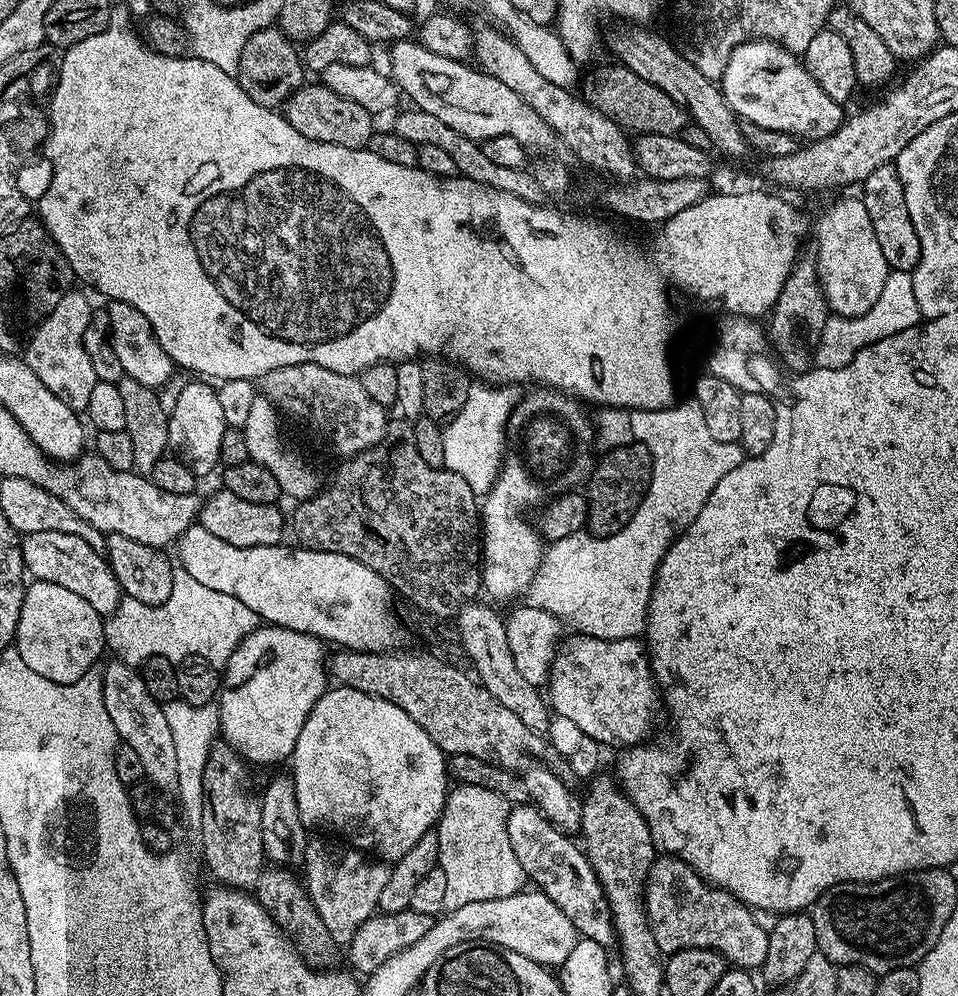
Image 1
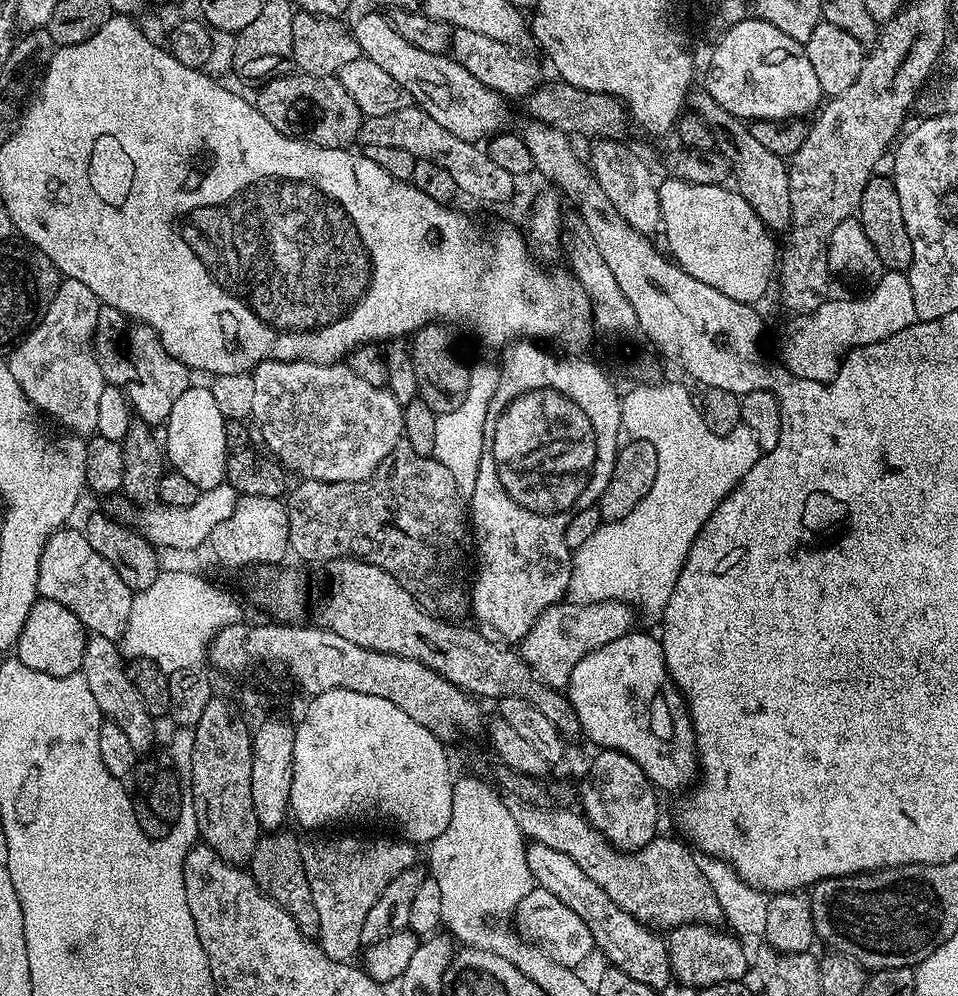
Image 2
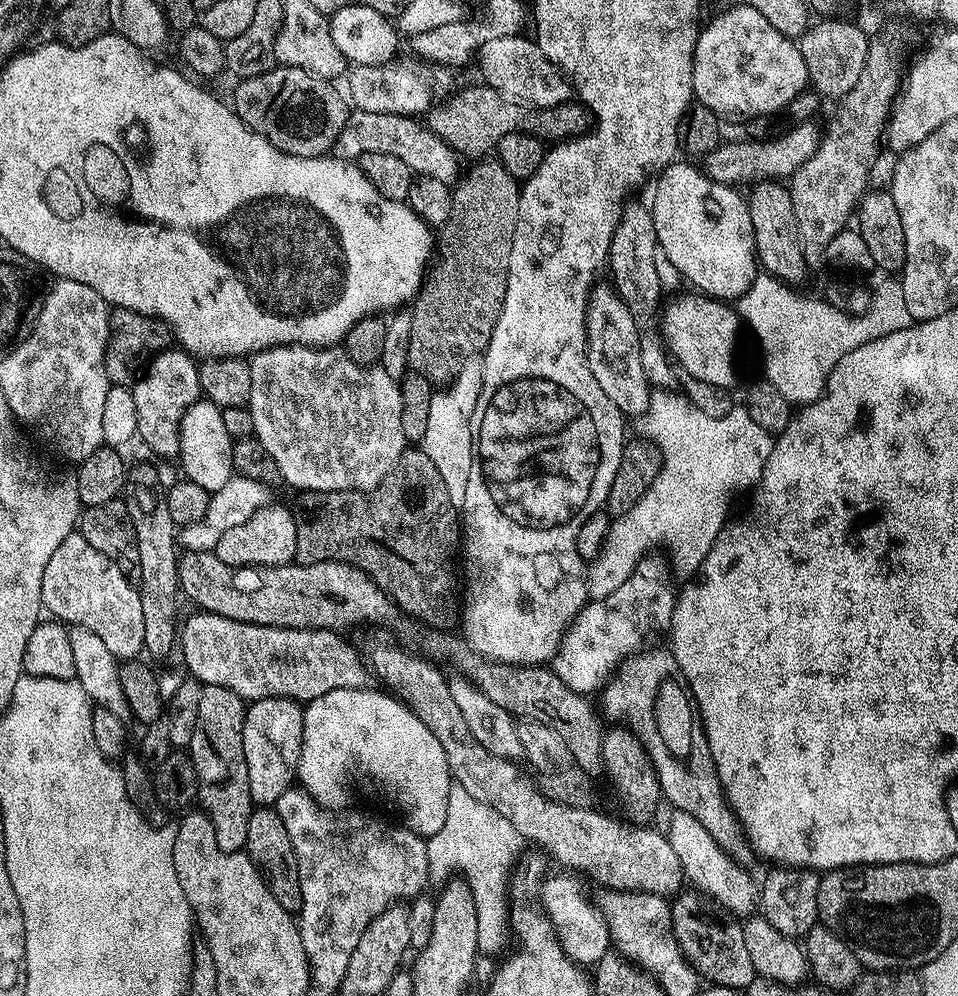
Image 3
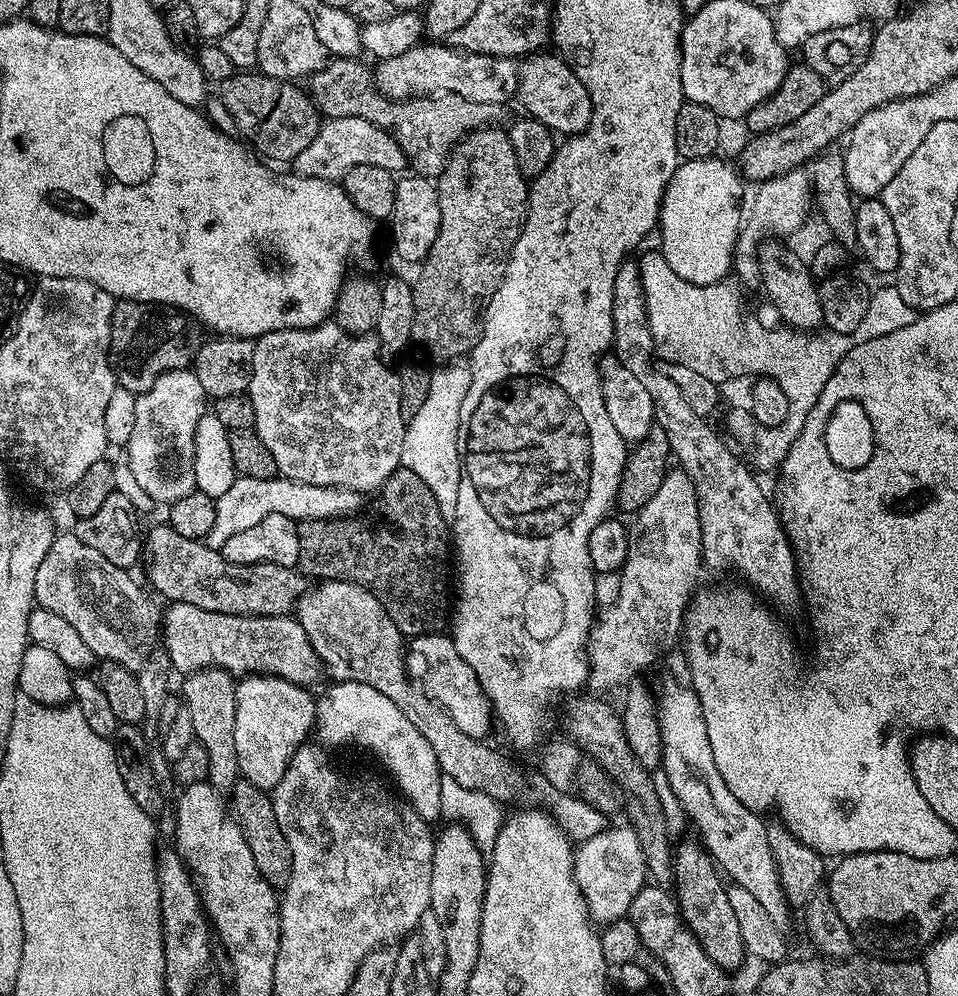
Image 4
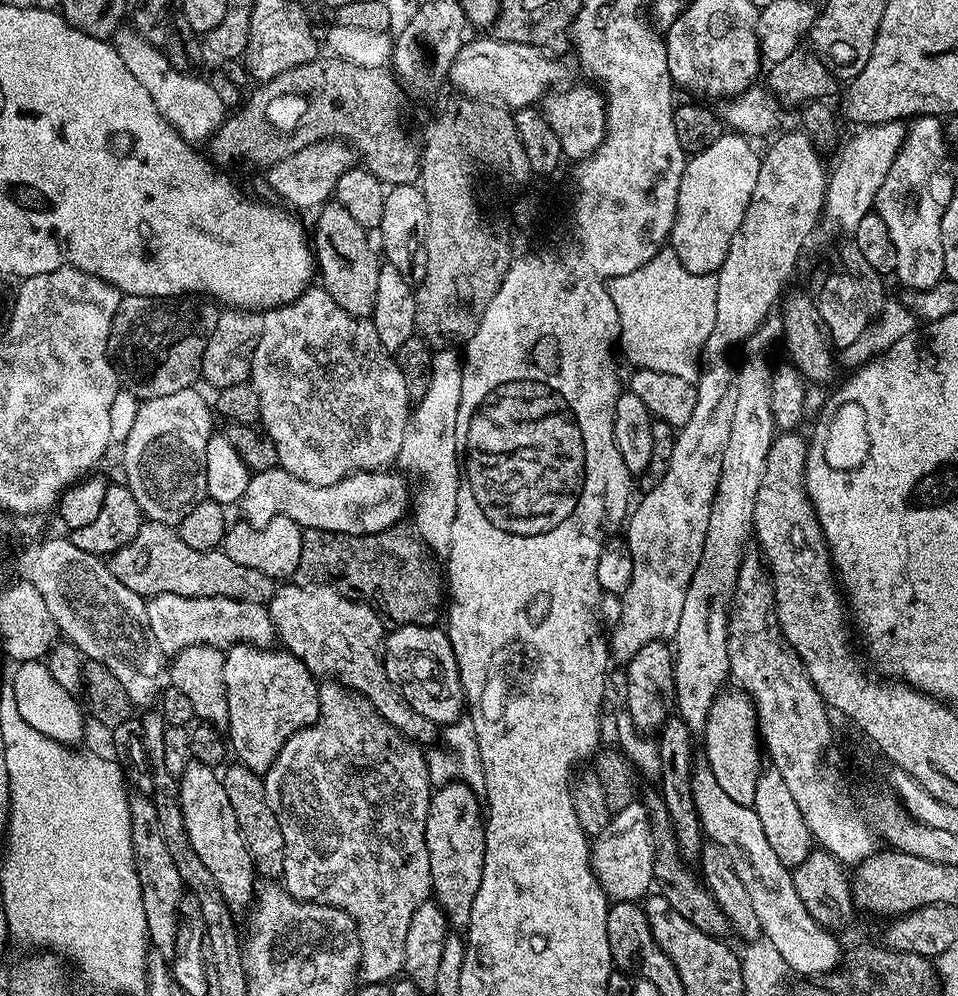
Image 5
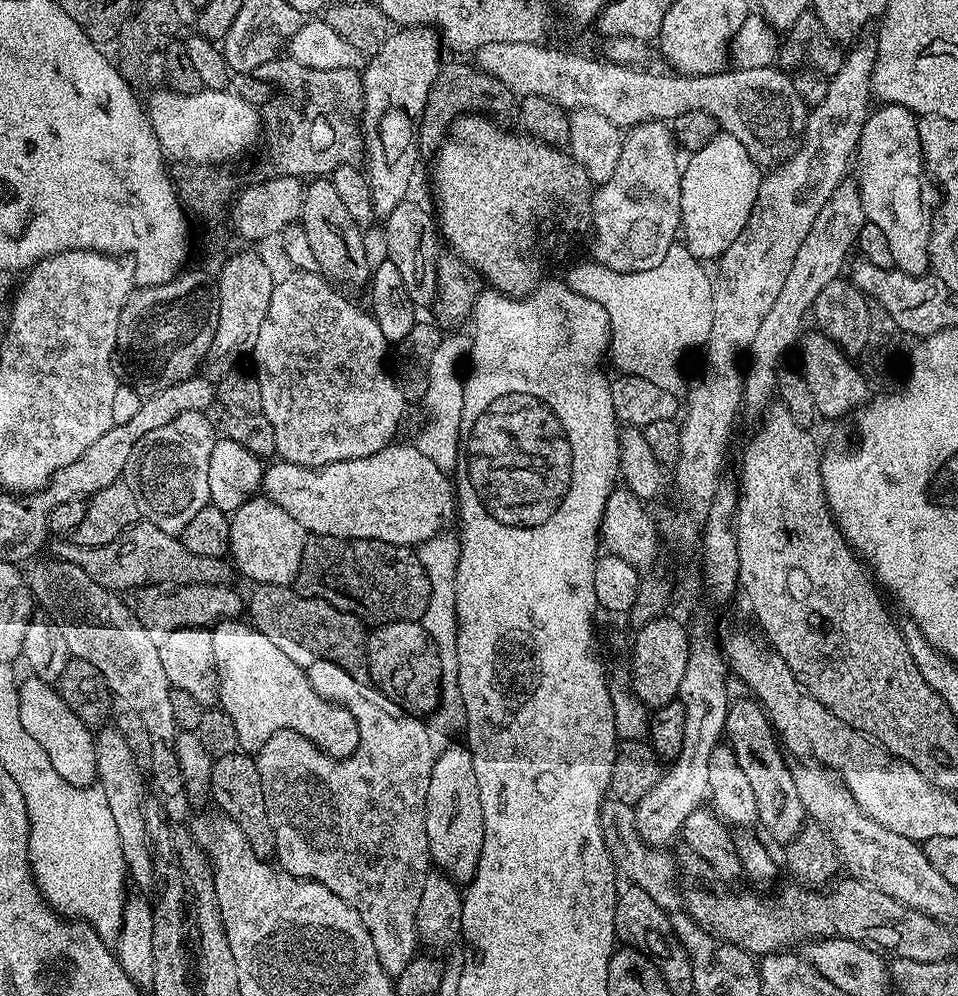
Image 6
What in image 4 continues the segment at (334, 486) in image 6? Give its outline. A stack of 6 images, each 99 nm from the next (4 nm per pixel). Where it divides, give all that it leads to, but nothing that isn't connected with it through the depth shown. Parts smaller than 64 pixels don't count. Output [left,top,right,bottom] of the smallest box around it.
[207,476,365,548]

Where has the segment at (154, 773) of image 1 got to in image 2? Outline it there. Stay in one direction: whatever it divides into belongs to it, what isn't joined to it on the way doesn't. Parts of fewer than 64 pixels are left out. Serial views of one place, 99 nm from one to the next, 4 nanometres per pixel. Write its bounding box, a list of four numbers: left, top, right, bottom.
[82,635,156,754]

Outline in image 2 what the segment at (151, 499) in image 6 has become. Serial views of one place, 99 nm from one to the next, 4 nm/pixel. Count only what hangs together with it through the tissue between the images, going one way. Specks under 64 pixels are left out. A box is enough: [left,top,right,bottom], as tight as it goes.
[126,322,190,426]

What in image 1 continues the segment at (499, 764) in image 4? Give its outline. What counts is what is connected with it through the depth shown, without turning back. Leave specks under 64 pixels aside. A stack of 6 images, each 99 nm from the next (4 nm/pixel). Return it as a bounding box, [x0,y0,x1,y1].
[644,855,768,970]

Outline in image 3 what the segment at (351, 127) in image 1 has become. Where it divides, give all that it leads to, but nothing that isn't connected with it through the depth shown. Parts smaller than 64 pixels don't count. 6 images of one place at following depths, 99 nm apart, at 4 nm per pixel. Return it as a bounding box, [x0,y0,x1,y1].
[230,66,350,156]

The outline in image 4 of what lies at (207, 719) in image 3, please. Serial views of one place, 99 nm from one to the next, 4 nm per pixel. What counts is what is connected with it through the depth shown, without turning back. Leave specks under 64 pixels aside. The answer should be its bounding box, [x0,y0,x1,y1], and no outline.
[182,668,241,794]

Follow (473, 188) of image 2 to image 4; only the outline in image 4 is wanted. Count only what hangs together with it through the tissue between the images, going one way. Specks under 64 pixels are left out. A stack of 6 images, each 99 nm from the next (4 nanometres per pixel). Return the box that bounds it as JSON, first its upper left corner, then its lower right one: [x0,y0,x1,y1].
[294,116,409,182]

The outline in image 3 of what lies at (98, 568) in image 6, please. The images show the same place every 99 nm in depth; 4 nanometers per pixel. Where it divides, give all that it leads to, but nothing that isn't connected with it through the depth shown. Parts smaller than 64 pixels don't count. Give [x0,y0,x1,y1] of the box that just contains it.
[176,551,398,630]

